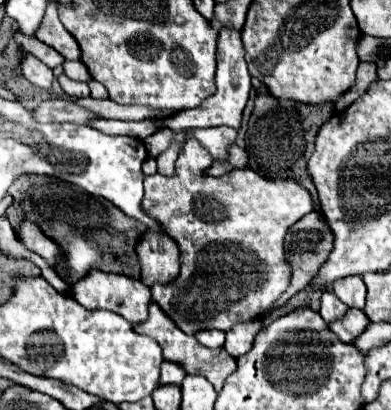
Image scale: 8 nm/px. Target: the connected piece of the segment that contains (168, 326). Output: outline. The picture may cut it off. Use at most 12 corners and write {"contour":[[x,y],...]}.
{"contour":[[157,306],[133,328],[221,392],[237,360],[225,348],[205,348]]}

